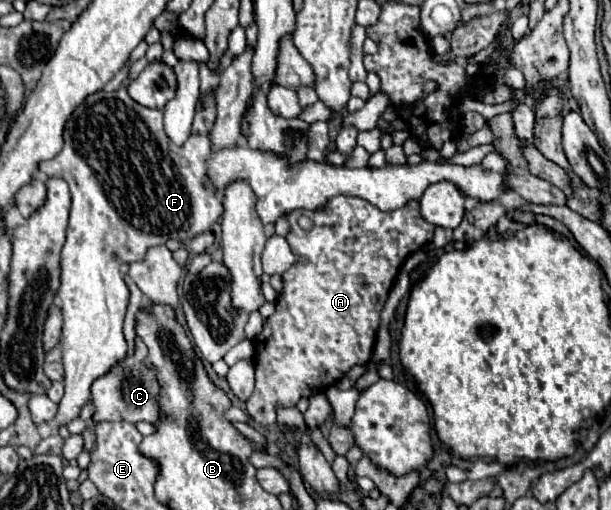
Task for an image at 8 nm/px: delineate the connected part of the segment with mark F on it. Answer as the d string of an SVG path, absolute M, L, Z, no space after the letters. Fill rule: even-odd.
M118 89L112 93L98 91L72 113L64 129L64 147L62 151L40 165L50 177L62 177L70 185L72 193L72 211L66 229L66 243L60 253L60 289L58 295L62 299L62 359L64 359L64 397L58 405L58 413L48 427L56 429L58 425L66 425L78 417L82 405L90 399L90 385L94 379L102 377L106 369L116 365L126 355L126 339L122 335L122 321L128 307L128 287L122 277L118 277L118 263L136 263L146 257L146 251L154 245L162 245L168 239L188 241L221 218L224 207L222 199L224 189L230 181L244 179L252 185L258 203L256 211L262 223L274 223L286 211L296 207L316 209L324 205L334 195L356 195L378 207L380 211L394 211L406 205L410 199L420 199L428 185L438 181L452 181L460 187L460 191L468 197L478 197L480 201L492 201L504 191L504 171L506 161L498 153L488 153L480 165L460 167L456 163L432 163L422 161L420 165L386 165L380 169L346 169L334 167L326 163L304 161L294 167L288 167L284 157L274 157L272 153L262 153L250 147L232 147L222 149L218 153L210 151L208 137L190 137L184 147L176 147L164 133L162 127L162 111L146 109L138 105L126 89ZM206 175L212 177L212 187L204 185Z

